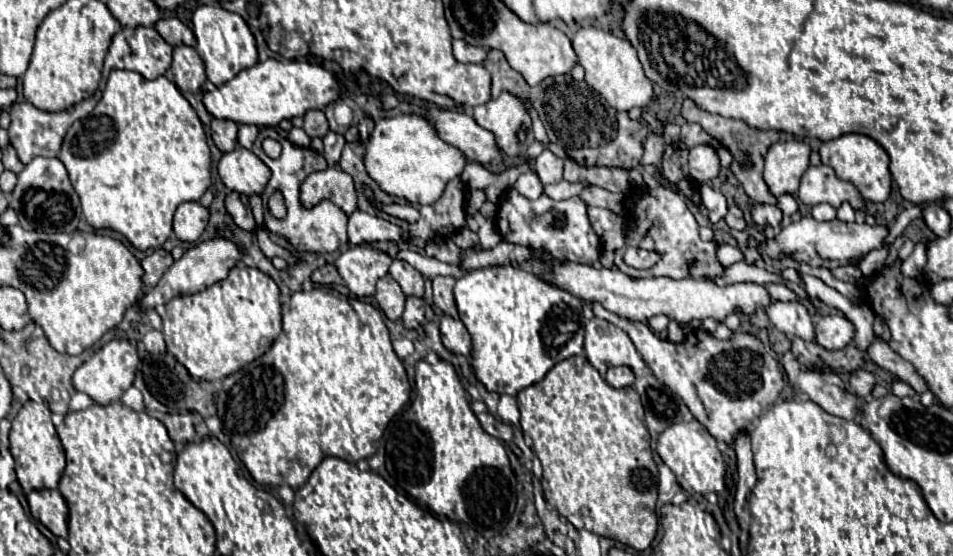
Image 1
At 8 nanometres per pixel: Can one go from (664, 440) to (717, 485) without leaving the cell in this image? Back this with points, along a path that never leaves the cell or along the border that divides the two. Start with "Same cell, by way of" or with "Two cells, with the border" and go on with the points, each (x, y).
Same cell, by way of (672, 438), (691, 471), (700, 488), (716, 483)

